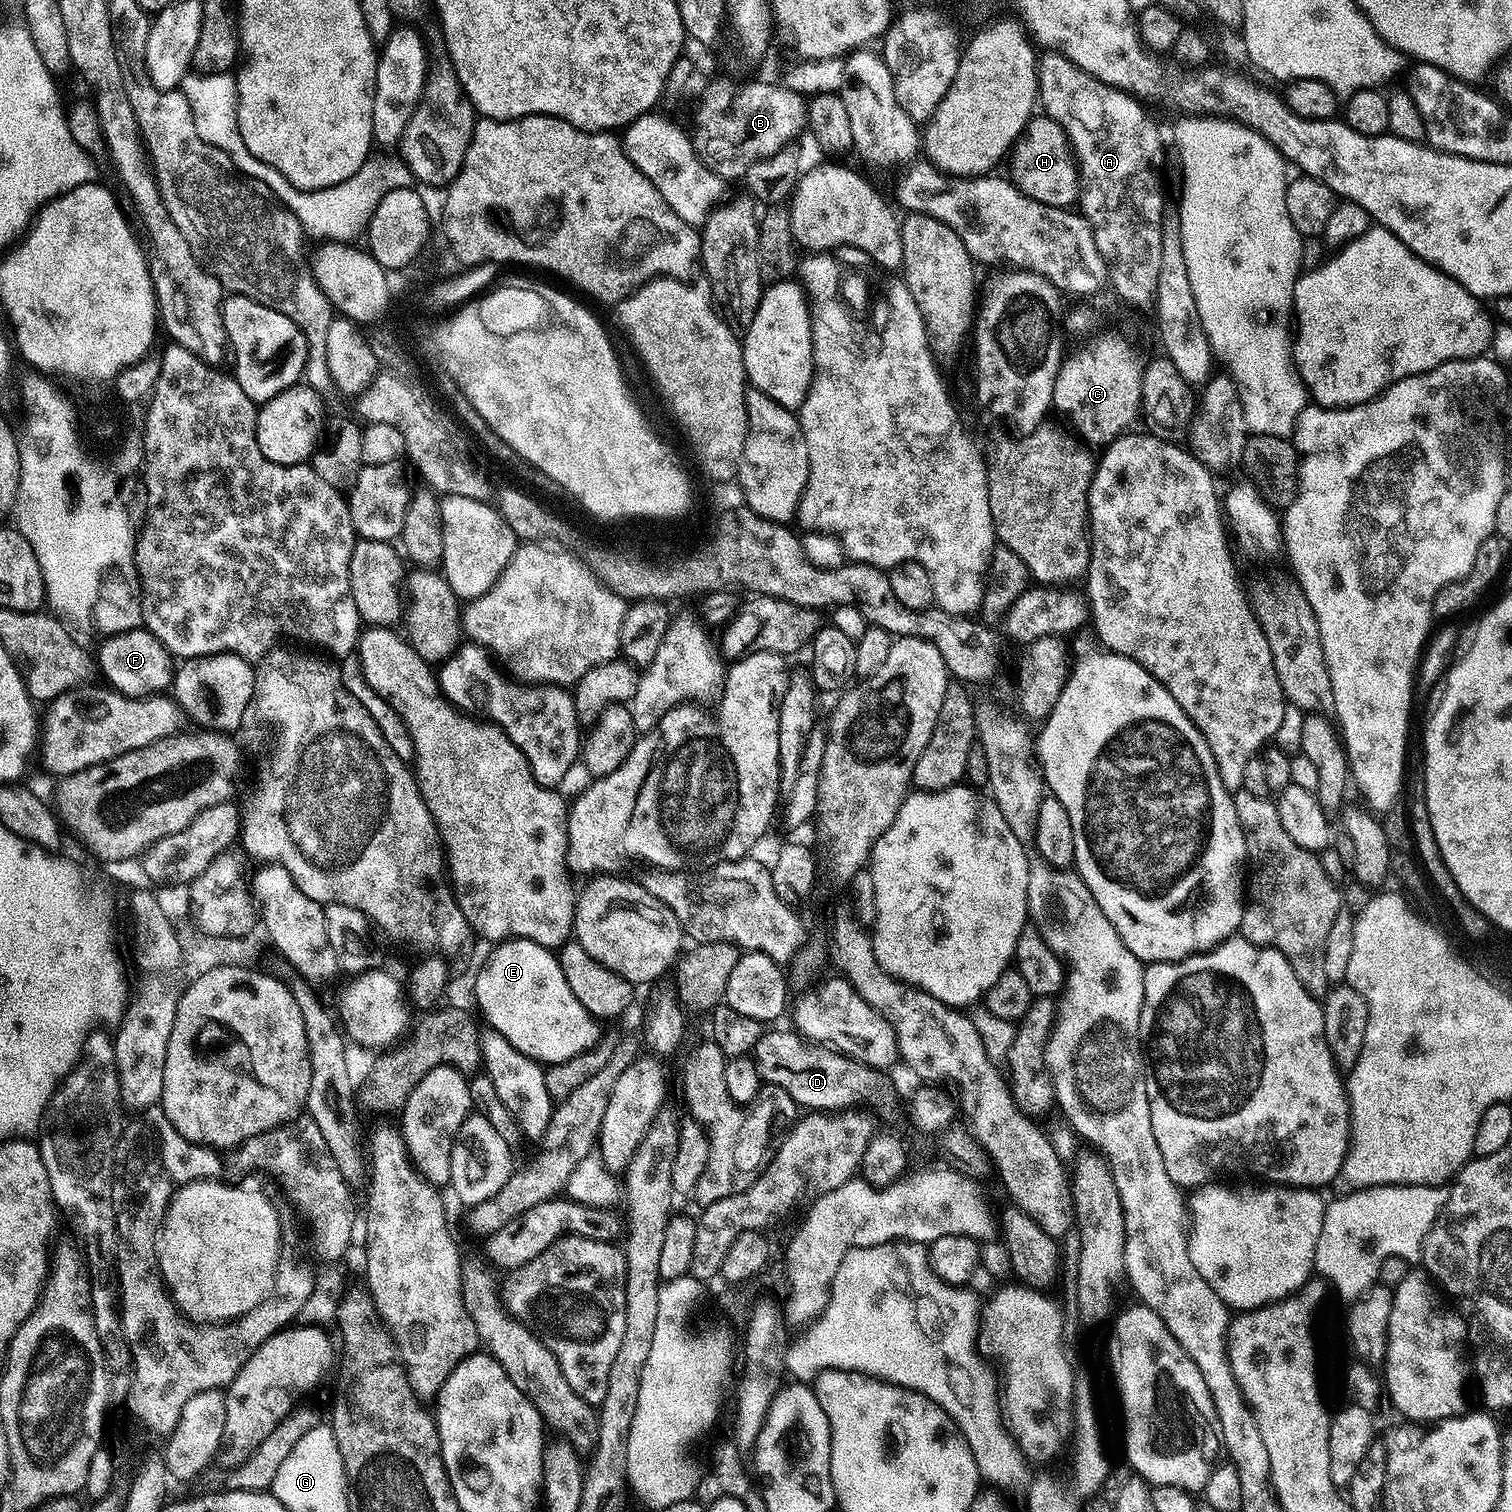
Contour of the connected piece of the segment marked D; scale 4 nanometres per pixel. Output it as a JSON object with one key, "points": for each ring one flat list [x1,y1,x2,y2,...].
{"points":[[765,1031,756,1044,754,1059,761,1081,786,1088,789,1098,801,1109,852,1110,864,1106,860,1104,869,1104,876,1113,892,1112,896,1108,896,1088,887,1071,862,1064,827,1044,805,1040,795,1031]]}

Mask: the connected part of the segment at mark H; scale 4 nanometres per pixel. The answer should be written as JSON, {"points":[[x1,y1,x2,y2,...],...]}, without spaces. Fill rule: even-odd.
{"points":[[1043,114,1033,115,1010,149,1012,173,1010,179,1017,190,1048,206,1071,209,1080,194,1080,181,1072,146,1068,136,1050,117]]}

